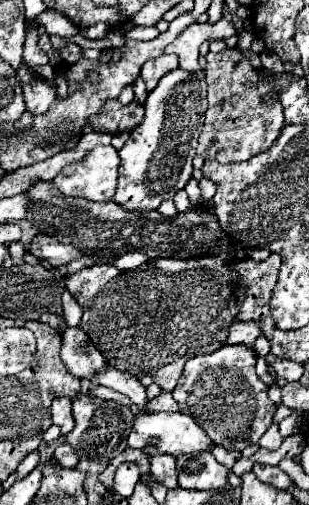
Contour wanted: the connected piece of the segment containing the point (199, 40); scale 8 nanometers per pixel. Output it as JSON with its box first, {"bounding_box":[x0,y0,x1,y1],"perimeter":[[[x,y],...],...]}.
{"bounding_box":[165,19,237,71],"perimeter":[[[219,19],[217,23],[193,23],[189,25],[167,49],[165,53],[175,53],[179,57],[179,67],[185,71],[201,71],[199,65],[199,47],[205,41],[217,41],[217,39],[229,39],[237,33],[231,21]]]}

